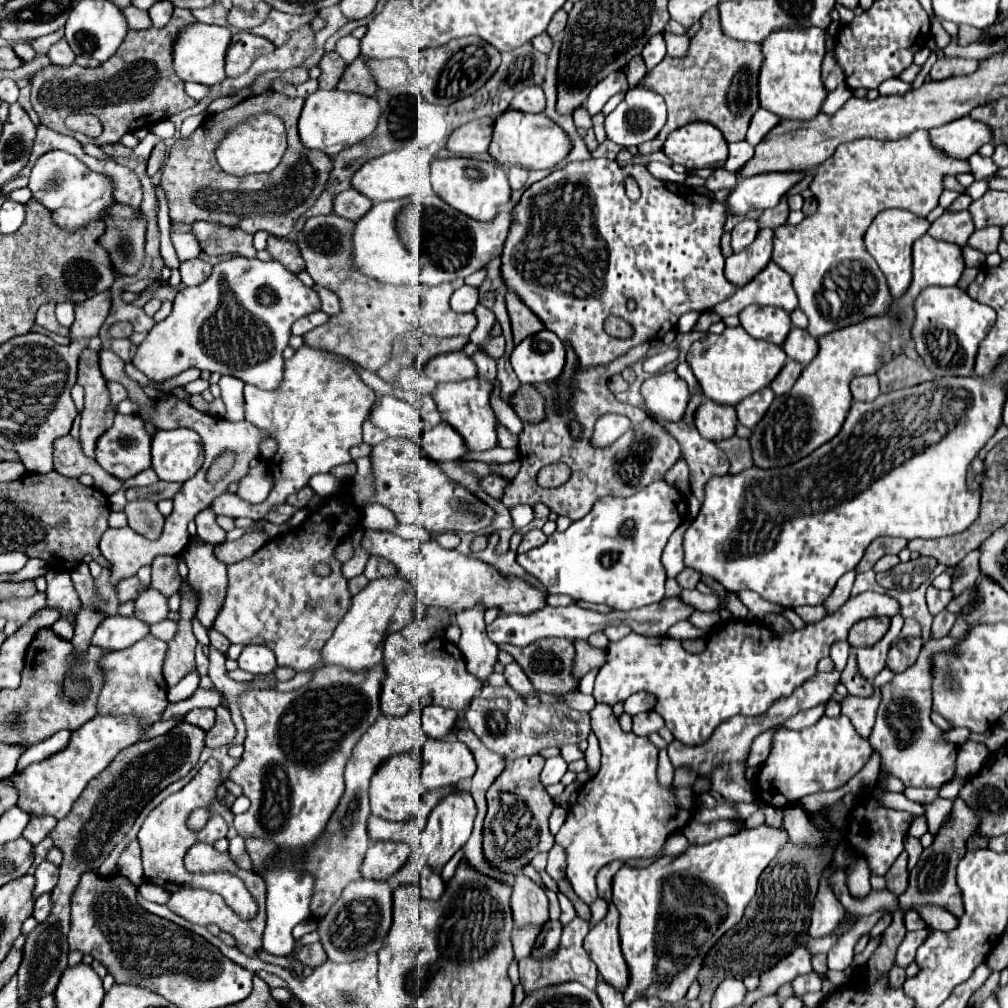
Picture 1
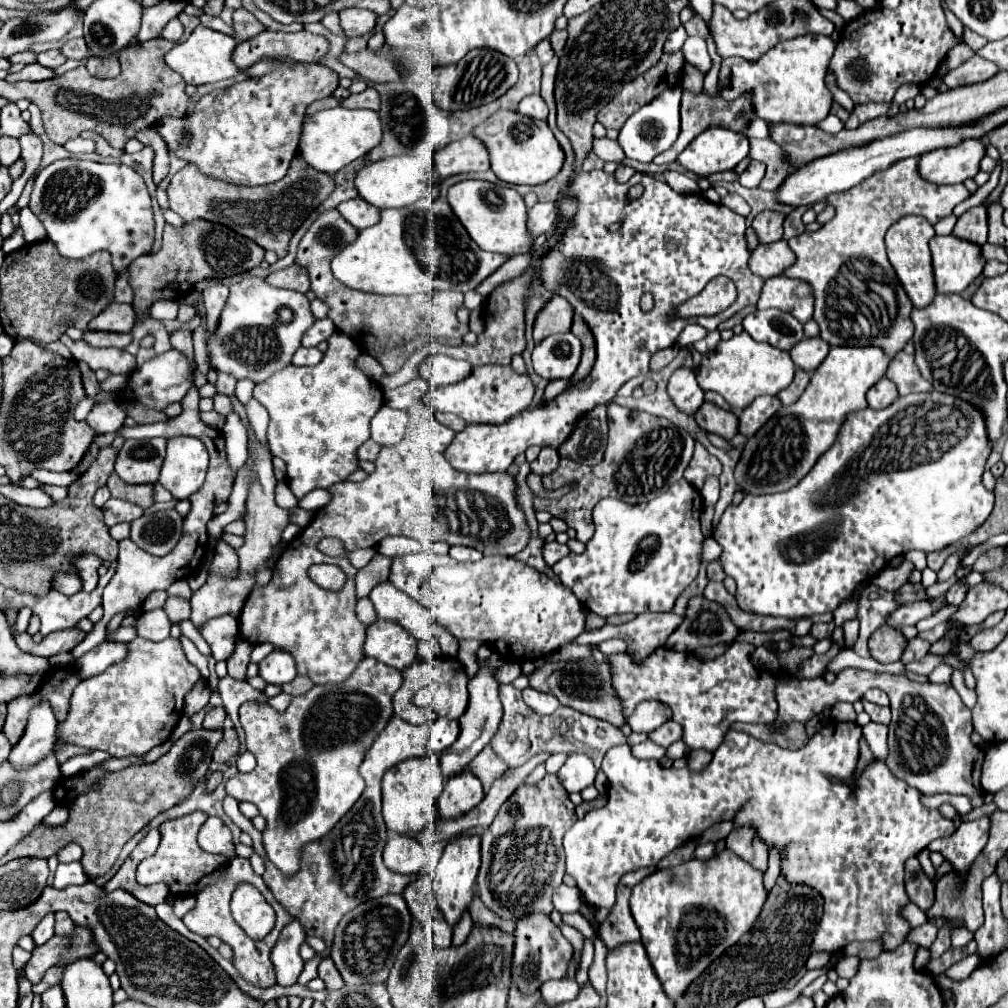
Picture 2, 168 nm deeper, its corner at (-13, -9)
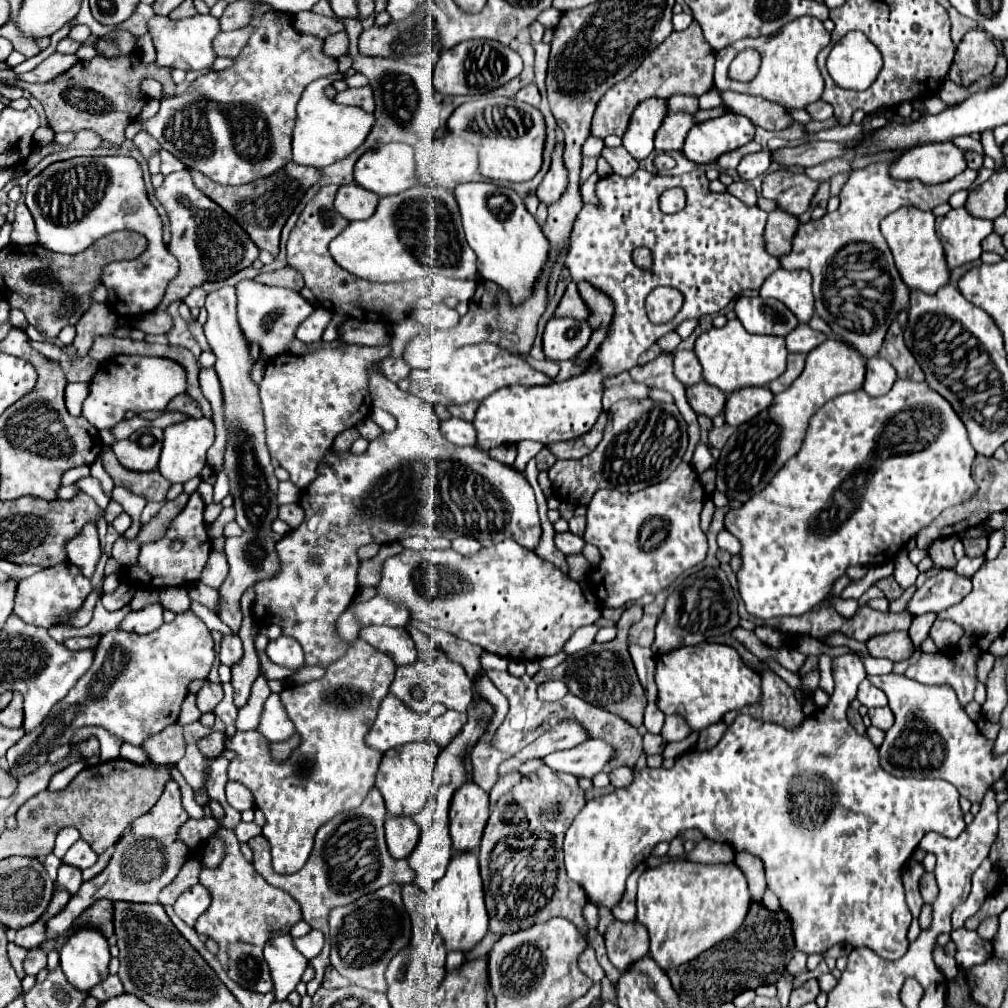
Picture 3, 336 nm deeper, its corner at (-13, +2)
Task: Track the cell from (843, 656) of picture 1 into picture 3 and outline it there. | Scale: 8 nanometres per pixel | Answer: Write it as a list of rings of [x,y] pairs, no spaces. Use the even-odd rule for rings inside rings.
[[[827,596],[827,600],[831,602],[831,606],[841,614],[841,616],[845,616],[845,618],[851,618],[853,614],[855,614],[855,610],[857,610],[857,600],[843,600],[843,598],[839,598],[839,596]]]

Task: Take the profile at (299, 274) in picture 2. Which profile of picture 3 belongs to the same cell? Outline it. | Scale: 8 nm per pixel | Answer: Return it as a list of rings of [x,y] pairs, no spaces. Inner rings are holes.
[[[285,266],[283,270],[269,272],[269,274],[259,274],[255,278],[255,282],[267,284],[267,286],[283,286],[283,288],[289,288],[289,290],[295,290],[295,292],[299,292],[303,288],[303,276],[289,266]]]

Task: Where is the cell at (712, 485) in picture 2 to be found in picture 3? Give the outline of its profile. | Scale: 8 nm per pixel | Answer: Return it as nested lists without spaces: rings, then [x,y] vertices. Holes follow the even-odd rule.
[[[703,440],[697,444],[691,464],[693,464],[693,468],[695,468],[699,474],[705,472],[707,468],[711,468],[711,464],[713,464],[713,456],[711,456],[711,452],[709,452],[709,444],[705,444]]]

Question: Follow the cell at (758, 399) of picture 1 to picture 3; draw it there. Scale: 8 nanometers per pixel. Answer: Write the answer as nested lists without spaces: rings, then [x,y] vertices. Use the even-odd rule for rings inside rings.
[[[739,388],[727,396],[725,402],[725,422],[729,426],[739,426],[773,402],[769,388]]]

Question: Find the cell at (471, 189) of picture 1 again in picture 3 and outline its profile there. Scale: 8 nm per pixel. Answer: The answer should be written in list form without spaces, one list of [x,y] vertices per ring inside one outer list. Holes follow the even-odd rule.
[[[493,182],[461,184],[455,188],[455,198],[461,208],[467,242],[477,254],[479,276],[501,286],[509,294],[513,306],[523,304],[533,294],[551,250],[541,226],[527,212],[517,192]]]

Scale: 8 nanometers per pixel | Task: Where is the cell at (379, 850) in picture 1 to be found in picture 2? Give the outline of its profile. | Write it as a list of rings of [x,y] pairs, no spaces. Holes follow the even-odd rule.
[[[391,835],[383,851],[385,867],[401,875],[417,875],[427,865],[427,853],[419,841],[409,835]]]

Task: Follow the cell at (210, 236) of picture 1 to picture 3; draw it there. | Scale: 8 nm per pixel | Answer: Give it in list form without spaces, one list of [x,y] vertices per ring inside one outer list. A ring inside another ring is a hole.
[[[189,170],[165,176],[163,184],[155,190],[155,196],[169,214],[169,250],[179,260],[179,276],[175,278],[175,282],[169,284],[159,308],[167,308],[171,302],[183,300],[193,288],[205,282],[225,280],[257,260],[259,248],[251,242],[247,232],[223,208],[219,208],[211,198],[207,198],[199,188],[195,188]]]

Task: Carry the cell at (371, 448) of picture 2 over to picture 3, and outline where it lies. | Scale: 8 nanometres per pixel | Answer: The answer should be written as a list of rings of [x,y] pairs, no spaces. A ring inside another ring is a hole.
[[[365,418],[363,422],[359,422],[359,424],[357,424],[357,430],[359,430],[359,434],[361,434],[363,438],[367,438],[367,440],[375,440],[375,438],[383,432],[371,418]]]

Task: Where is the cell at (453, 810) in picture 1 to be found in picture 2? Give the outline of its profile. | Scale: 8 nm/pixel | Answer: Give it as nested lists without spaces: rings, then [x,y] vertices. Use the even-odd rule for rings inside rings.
[[[459,835],[451,839],[443,849],[443,855],[433,879],[433,891],[437,897],[437,907],[443,911],[445,919],[451,925],[459,921],[461,913],[469,907],[473,899],[473,885],[475,885],[479,865],[481,865],[481,835]]]

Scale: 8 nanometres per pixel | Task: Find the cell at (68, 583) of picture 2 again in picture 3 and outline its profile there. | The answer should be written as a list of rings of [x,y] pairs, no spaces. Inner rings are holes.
[[[61,562],[57,566],[43,568],[41,572],[23,578],[19,582],[17,598],[15,598],[15,614],[27,624],[35,624],[43,628],[51,628],[55,624],[69,624],[71,614],[75,614],[83,606],[91,590],[93,590],[91,580],[85,578],[75,564]]]

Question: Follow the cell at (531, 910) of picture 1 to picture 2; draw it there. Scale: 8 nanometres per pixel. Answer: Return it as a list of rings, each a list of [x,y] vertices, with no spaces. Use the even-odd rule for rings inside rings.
[[[525,913],[515,929],[515,953],[513,953],[513,985],[523,993],[533,993],[547,979],[561,979],[567,971],[573,947],[563,937],[561,929],[551,921],[547,913]]]

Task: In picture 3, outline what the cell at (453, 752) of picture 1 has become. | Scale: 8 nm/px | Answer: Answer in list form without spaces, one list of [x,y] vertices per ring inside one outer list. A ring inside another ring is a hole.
[[[477,784],[461,786],[451,800],[449,826],[457,852],[477,852],[483,828],[489,820],[489,796]]]

